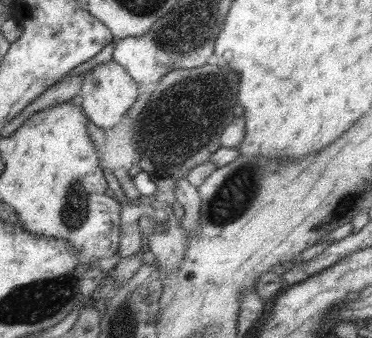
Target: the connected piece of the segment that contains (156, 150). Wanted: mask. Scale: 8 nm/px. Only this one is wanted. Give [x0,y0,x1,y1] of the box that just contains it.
[134,65,238,206]

